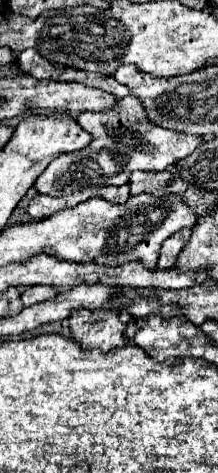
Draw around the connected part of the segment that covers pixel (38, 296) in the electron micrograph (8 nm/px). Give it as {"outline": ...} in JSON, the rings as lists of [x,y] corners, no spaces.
{"outline":[[[37,285],[37,287],[27,287],[21,293],[21,301],[23,305],[33,305],[33,303],[41,303],[45,299],[51,299],[57,295],[57,289],[47,287],[47,285]]]}

